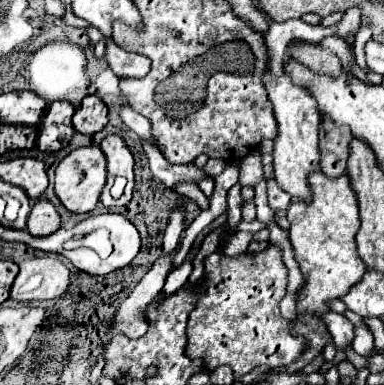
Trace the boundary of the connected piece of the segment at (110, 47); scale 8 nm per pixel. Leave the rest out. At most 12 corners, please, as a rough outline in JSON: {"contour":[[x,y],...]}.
{"contour":[[106,39],[106,61],[118,77],[142,79],[150,59]]}

